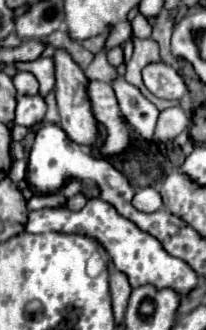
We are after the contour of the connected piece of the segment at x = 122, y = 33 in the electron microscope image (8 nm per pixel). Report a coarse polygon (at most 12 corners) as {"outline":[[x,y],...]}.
{"outline":[[118,22],[112,28],[106,50],[132,38],[130,22]]}

